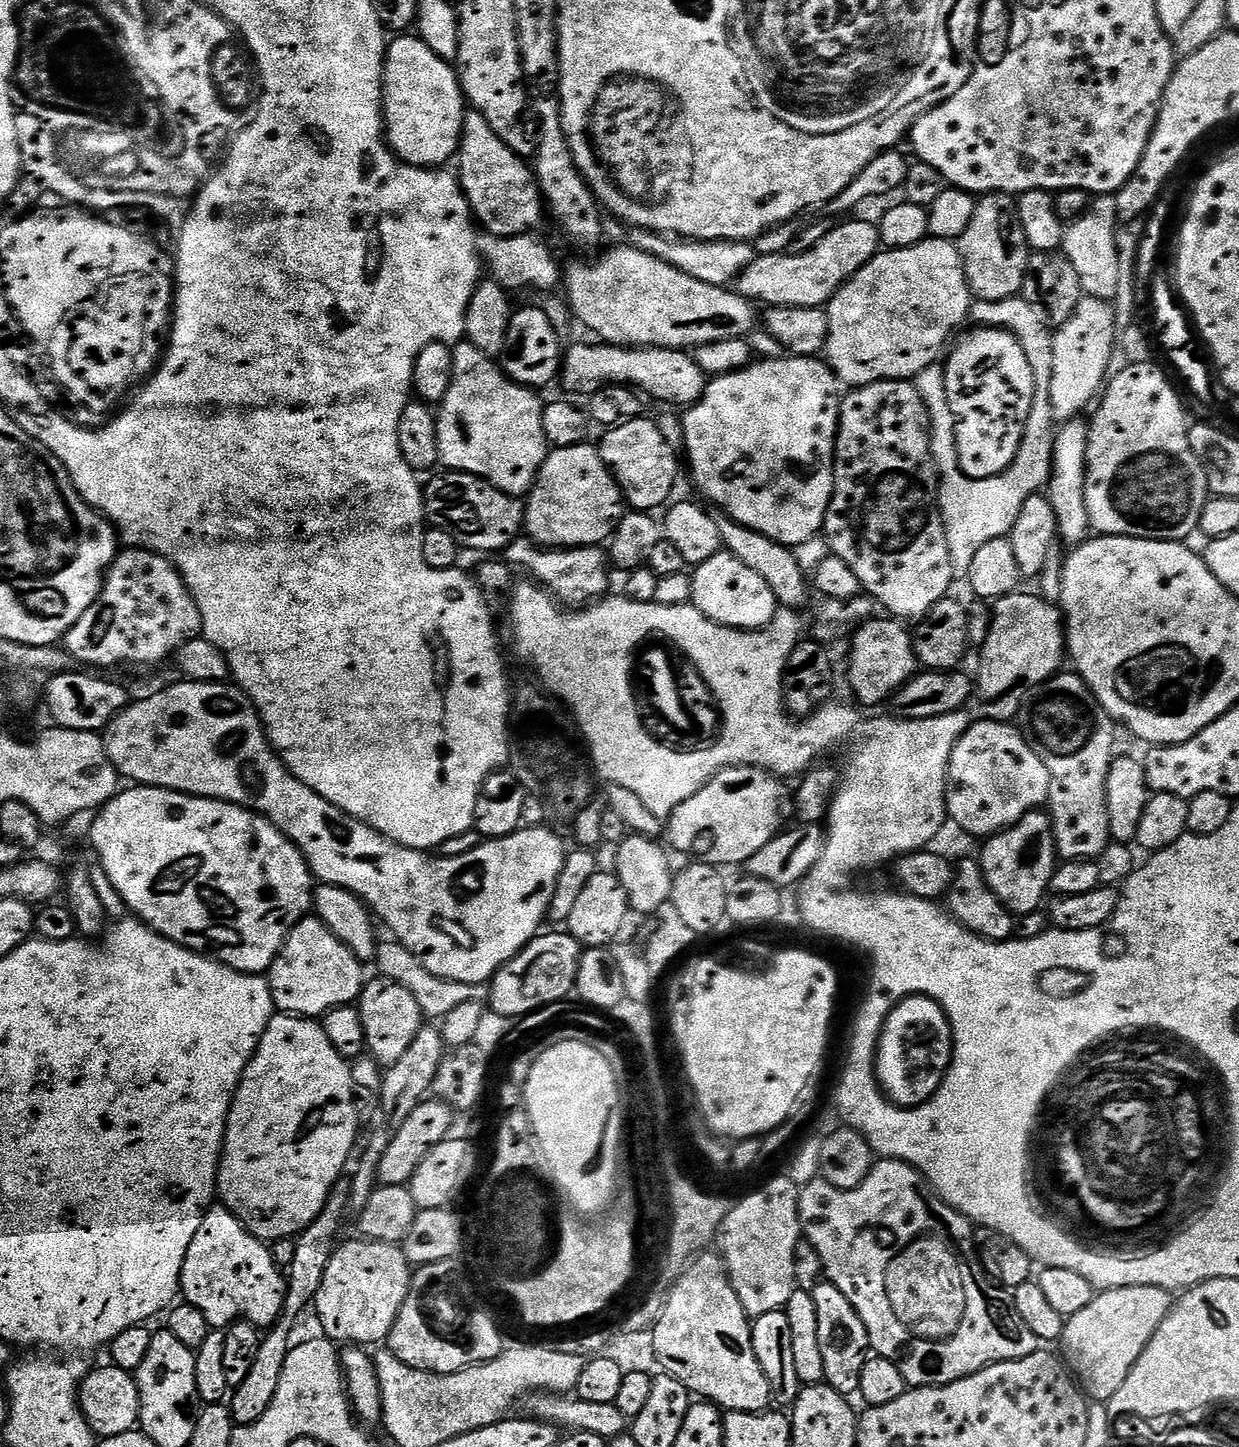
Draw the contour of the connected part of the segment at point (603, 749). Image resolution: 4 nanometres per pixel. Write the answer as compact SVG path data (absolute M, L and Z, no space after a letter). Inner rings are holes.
M535 582L527 583L517 583L514 588L516 601L512 604L512 624L516 627L517 654L526 663L536 667L537 674L544 679L543 687L572 713L580 734L590 749L590 760L599 779L608 784L626 786L628 790L638 794L638 798L642 798L642 803L649 810L654 810L654 814L665 818L671 816L678 806L682 806L682 802L686 802L686 798L694 798L694 794L698 794L698 790L702 790L706 782L714 779L722 769L734 764L765 768L767 772L781 778L799 777L817 763L816 756L830 751L835 744L844 744L847 740L854 739L864 728L860 721L859 707L851 708L848 704L836 704L837 702L823 704L813 716L799 722L786 715L784 671L790 654L802 639L801 613L795 608L781 607L771 624L764 628L745 630L715 624L692 603L682 606L643 604L629 600L623 594L609 595L579 610L569 610L552 601L551 591ZM650 636L665 636L678 645L702 674L704 681L712 687L712 695L722 717L722 727L715 742L692 750L696 752L679 752L679 747L657 740L644 727L644 716L637 705L634 691L632 656L636 653L636 647Z

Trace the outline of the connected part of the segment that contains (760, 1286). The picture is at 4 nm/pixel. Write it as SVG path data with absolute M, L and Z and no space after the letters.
M787 1175L772 1180L761 1186L757 1192L749 1194L728 1209L728 1216L720 1228L718 1237L719 1255L724 1257L724 1265L728 1267L728 1280L734 1286L734 1294L738 1294L738 1302L746 1310L750 1318L779 1312L790 1302L790 1294L798 1291L794 1278L794 1258L802 1239L798 1202L800 1188Z

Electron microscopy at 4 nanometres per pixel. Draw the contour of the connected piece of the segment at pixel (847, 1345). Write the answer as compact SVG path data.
M821 1282L811 1294L818 1313L818 1346L822 1346L824 1383L841 1392L843 1396L855 1397L860 1391L862 1366L870 1359L872 1347L866 1334L866 1326L862 1318L858 1318L858 1310L850 1306L850 1298L846 1298L846 1294L838 1290L838 1286Z

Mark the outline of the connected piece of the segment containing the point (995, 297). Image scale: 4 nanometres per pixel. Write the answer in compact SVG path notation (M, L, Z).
M1002 192L984 194L976 201L974 218L966 234L955 241L960 251L964 273L968 279L968 291L976 300L998 302L1021 295L1029 279L1028 262L1030 249L1026 234L1022 234L1022 222L1018 222L1016 200Z

